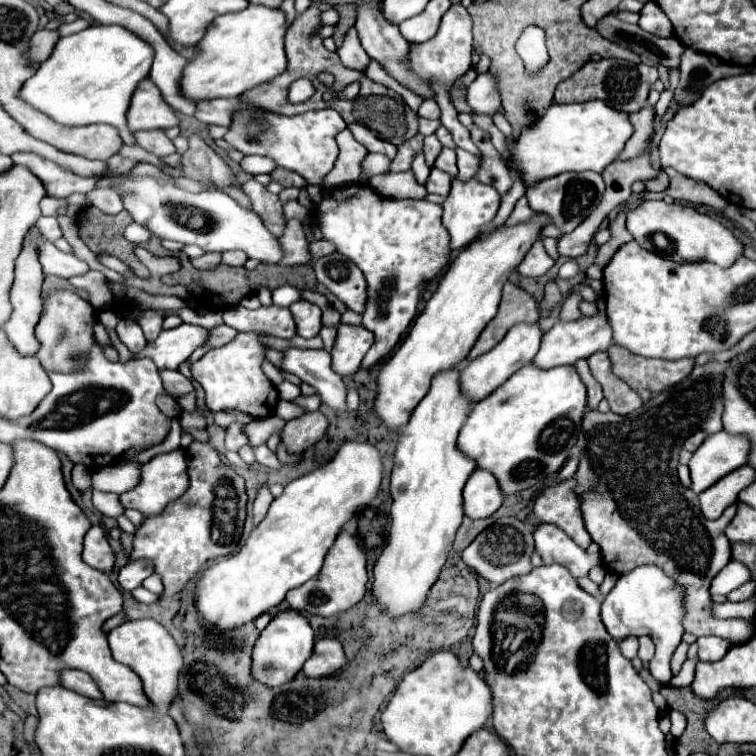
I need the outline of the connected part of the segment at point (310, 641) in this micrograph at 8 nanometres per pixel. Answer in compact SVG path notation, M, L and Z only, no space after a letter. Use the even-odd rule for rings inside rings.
M294 609L278 611L268 623L268 627L262 631L260 639L256 641L254 663L252 663L254 677L258 677L258 681L270 687L278 687L284 685L286 681L292 681L306 663L308 655L312 653L312 645L314 645L314 631L308 619Z

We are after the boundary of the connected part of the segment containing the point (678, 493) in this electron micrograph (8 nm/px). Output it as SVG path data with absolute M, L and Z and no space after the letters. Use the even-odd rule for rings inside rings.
M712 361L706 365L696 365L690 377L686 377L682 383L674 385L672 389L652 397L648 403L644 403L638 409L638 413L632 413L630 417L622 417L616 413L588 411L582 423L582 433L576 443L580 449L580 465L576 471L576 479L578 479L576 493L582 499L582 515L584 515L586 529L592 535L592 539L600 545L606 571L624 575L636 565L646 565L646 563L662 565L662 569L666 569L670 577L686 585L686 633L694 633L696 637L718 635L728 639L730 643L742 643L750 637L750 625L740 619L714 617L712 597L708 591L718 571L730 563L730 547L726 547L724 529L734 517L736 505L726 509L716 521L706 519L700 513L698 495L680 485L678 471L676 471L678 453L684 441L692 433L700 429L706 429L706 433L716 433L722 429L722 411L724 411L722 381L728 367L730 361L724 363Z

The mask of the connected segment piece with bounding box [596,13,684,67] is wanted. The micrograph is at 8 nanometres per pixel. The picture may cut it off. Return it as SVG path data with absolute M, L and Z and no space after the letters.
M616 13L604 15L598 21L596 31L602 37L606 37L606 39L618 43L618 45L632 49L644 61L660 63L664 67L678 67L680 65L680 55L684 53L684 45L680 41L676 41L674 37L660 39L656 35L650 35L644 29L640 29L638 25L620 21L616 17Z

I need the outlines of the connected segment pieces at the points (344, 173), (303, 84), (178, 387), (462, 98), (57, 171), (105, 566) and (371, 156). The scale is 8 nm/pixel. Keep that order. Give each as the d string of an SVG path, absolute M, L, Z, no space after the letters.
M344 129L338 137L340 155L334 165L334 169L324 177L324 185L330 189L342 187L342 185L354 185L360 181L360 161L368 153L350 133L350 129Z
M298 79L290 85L288 91L288 101L290 103L304 103L314 95L314 85L310 79Z
M160 369L160 377L164 383L164 389L168 395L172 395L174 399L186 395L192 391L192 383L188 377L184 377L179 370Z
M470 69L468 73L464 73L460 79L456 79L454 81L454 85L452 85L452 89L450 89L450 101L452 101L452 105L458 109L458 111L470 111L470 107L466 105L466 89L468 89L468 85L476 79L476 71L474 69Z
M18 151L12 157L14 163L18 165L26 165L34 175L38 175L50 197L68 197L72 193L88 193L96 187L98 179L96 177L80 177L74 175L70 169L62 169L60 165L56 165L54 161L38 155L38 153L24 153Z
M90 529L84 537L82 559L86 565L110 575L114 569L114 551L102 529Z
M368 153L361 163L361 170L371 178L376 174L388 172L390 163L391 161L383 154Z

